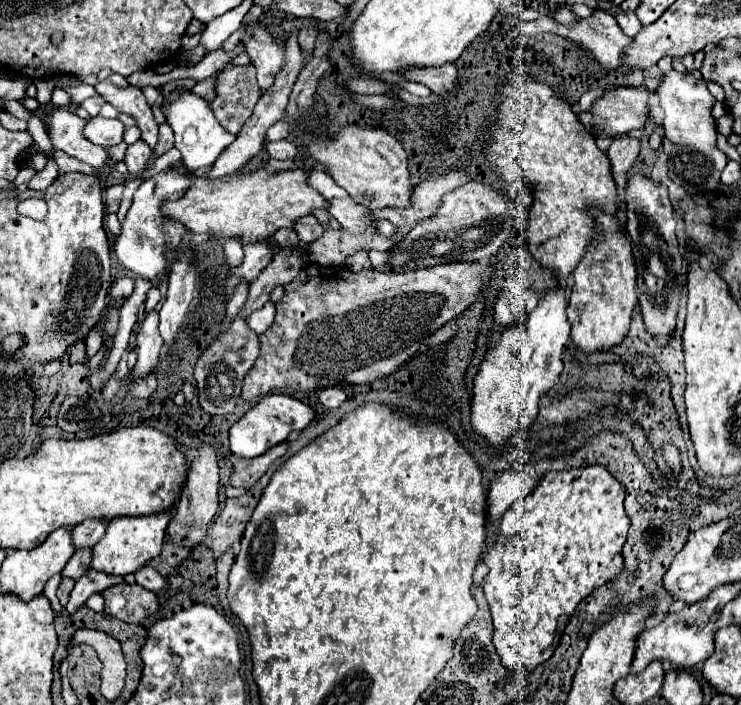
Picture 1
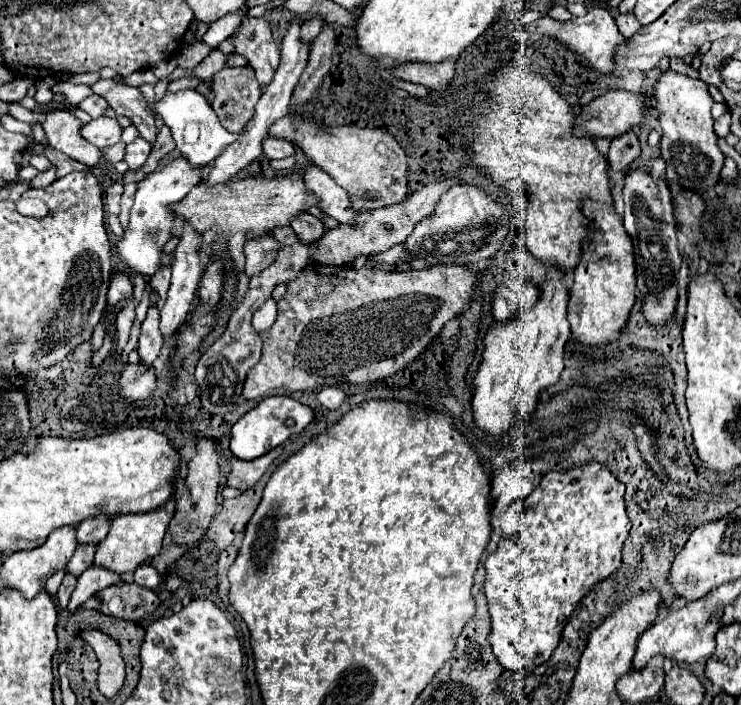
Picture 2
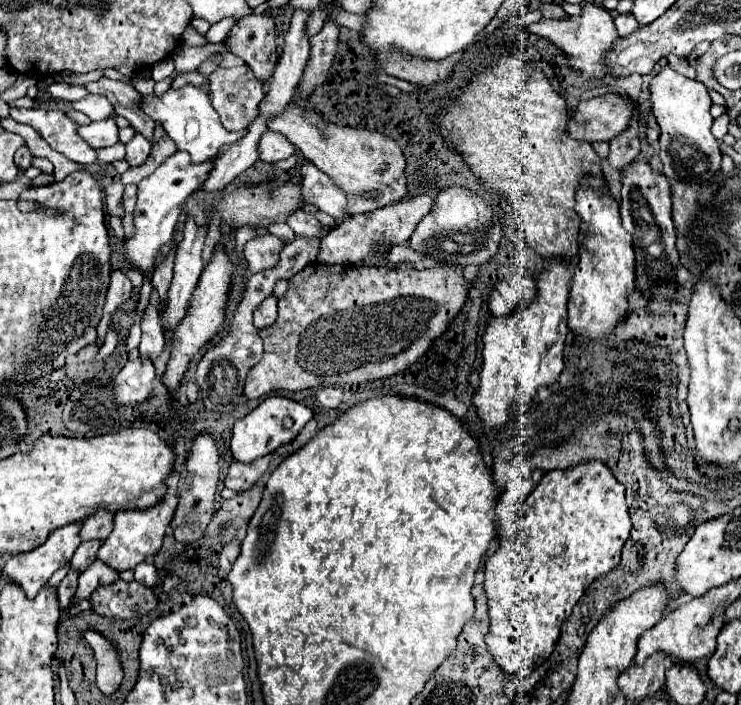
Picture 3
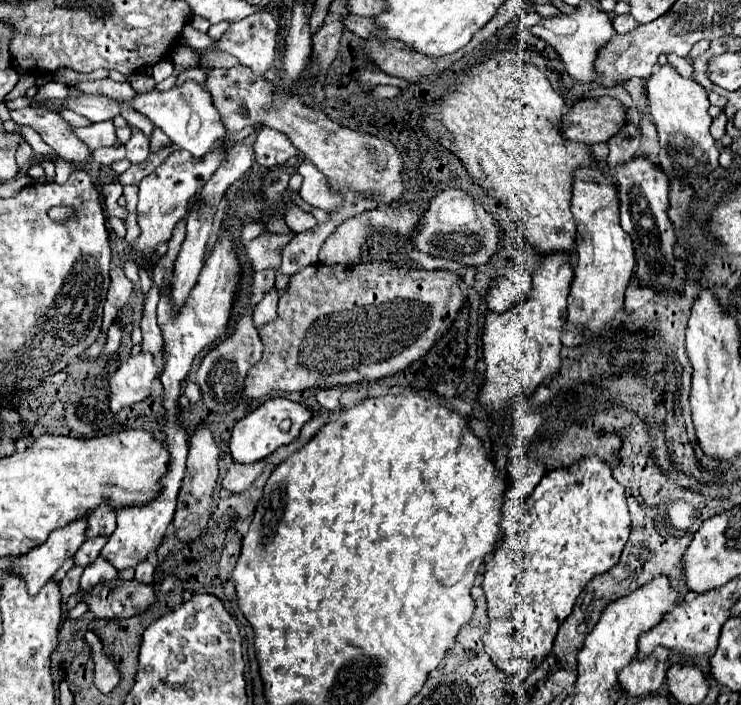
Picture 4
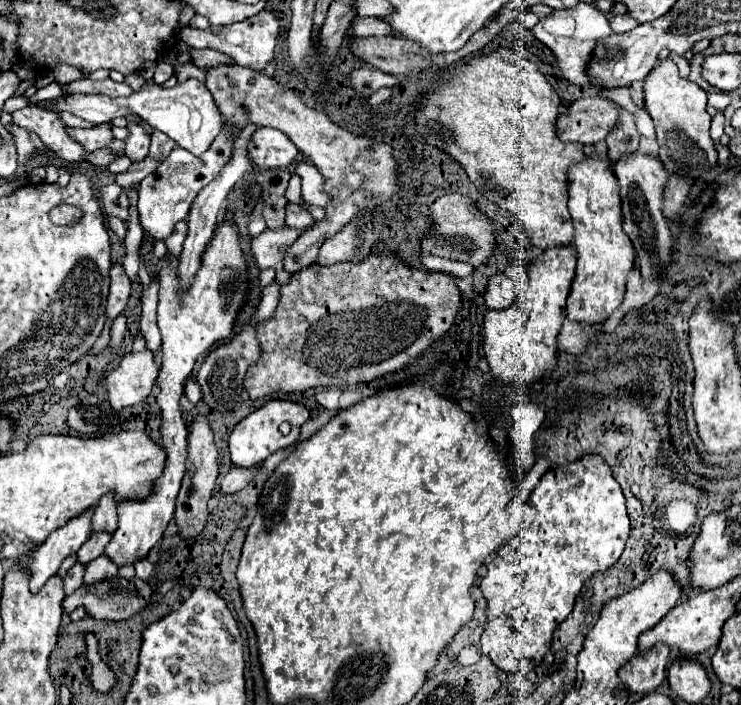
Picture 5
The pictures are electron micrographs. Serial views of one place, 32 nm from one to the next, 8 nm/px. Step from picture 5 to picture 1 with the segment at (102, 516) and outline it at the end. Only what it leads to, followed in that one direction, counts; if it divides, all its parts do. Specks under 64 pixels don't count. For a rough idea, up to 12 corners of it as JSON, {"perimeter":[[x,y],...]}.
{"perimeter":[[84,520],[72,528],[72,546],[92,548],[104,534],[102,520]]}

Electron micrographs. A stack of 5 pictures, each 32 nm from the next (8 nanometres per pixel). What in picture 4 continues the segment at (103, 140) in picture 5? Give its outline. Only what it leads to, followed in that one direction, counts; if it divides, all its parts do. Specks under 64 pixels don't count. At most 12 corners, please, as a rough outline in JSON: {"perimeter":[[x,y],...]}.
{"perimeter":[[112,120],[76,128],[88,148],[116,144]]}

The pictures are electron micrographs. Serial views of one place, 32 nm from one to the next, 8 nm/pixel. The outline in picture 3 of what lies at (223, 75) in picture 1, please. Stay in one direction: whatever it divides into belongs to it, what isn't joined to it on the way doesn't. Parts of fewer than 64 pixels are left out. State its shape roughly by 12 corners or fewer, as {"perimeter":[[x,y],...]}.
{"perimeter":[[218,68],[212,106],[230,132],[244,130],[264,98],[252,68]]}

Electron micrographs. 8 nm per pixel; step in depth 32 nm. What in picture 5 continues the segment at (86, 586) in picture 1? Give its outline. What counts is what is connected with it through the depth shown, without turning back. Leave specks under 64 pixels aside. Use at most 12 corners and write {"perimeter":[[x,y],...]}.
{"perimeter":[[98,556],[86,566],[84,584],[94,584],[118,576],[118,568]]}

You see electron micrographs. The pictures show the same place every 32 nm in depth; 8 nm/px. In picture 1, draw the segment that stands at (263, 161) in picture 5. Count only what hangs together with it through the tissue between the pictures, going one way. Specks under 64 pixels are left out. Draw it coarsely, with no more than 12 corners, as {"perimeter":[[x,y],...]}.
{"perimeter":[[292,140],[266,144],[270,158],[294,160],[298,148]]}

